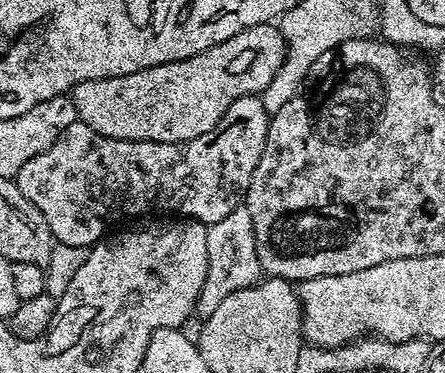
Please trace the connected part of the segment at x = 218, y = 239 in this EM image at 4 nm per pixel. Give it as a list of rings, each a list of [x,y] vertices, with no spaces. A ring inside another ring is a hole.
[[[246,206],[237,207],[233,210],[233,214],[221,218],[221,222],[208,227],[207,273],[205,274],[205,282],[201,286],[201,294],[195,303],[194,315],[205,318],[209,314],[213,314],[213,310],[217,310],[217,306],[221,306],[221,302],[225,302],[225,298],[229,298],[229,294],[233,294],[242,288],[252,288],[259,283],[263,275],[263,267],[259,265],[259,259],[257,258],[257,242],[253,234],[253,218],[249,218],[249,210]]]

